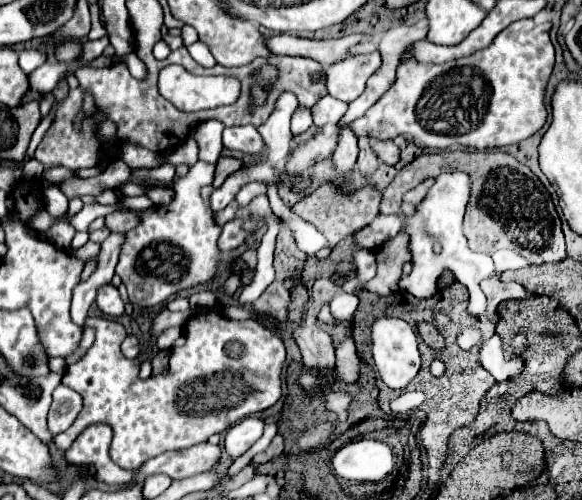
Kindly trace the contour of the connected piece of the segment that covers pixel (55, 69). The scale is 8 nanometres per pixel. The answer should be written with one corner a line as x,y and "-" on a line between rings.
45,63
29,75
29,87
31,87
31,91
37,91
37,93
53,91
57,81
61,77
65,77
69,71
71,71
71,67
67,63
55,63
55,65

